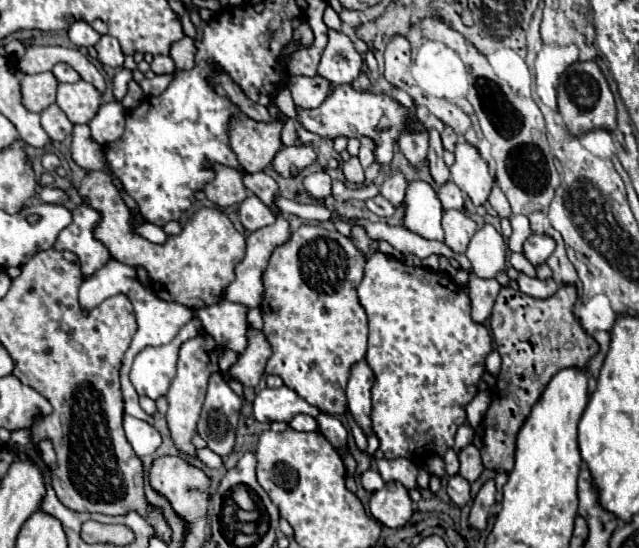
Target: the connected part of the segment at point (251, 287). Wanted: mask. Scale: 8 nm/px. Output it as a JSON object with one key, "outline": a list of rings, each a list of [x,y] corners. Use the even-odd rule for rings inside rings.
{"outline":[[[278,213],[278,219],[276,223],[268,225],[268,227],[262,227],[258,229],[256,233],[250,233],[248,235],[248,247],[246,247],[246,257],[236,265],[234,269],[234,281],[224,289],[224,299],[232,301],[232,303],[242,303],[242,305],[248,305],[248,307],[260,307],[260,301],[262,301],[262,295],[264,295],[264,285],[262,285],[262,273],[268,265],[268,259],[270,259],[270,253],[274,251],[274,247],[286,243],[290,239],[290,227],[286,223],[286,219]]]}

